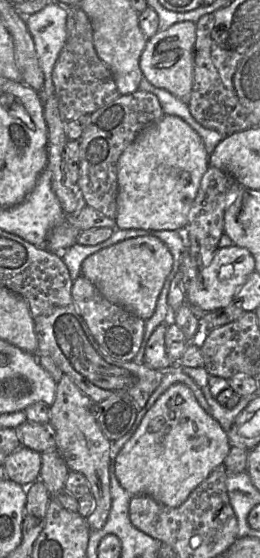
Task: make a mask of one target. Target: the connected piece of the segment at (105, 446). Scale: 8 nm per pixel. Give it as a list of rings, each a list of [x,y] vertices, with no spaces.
[[[63,374],[56,384],[54,403],[50,406],[50,424],[55,430],[57,449],[70,471],[83,474],[94,498],[92,512],[86,518],[91,531],[101,529],[109,516],[111,492],[109,462],[111,442],[103,435],[96,420],[94,404],[88,396]]]

